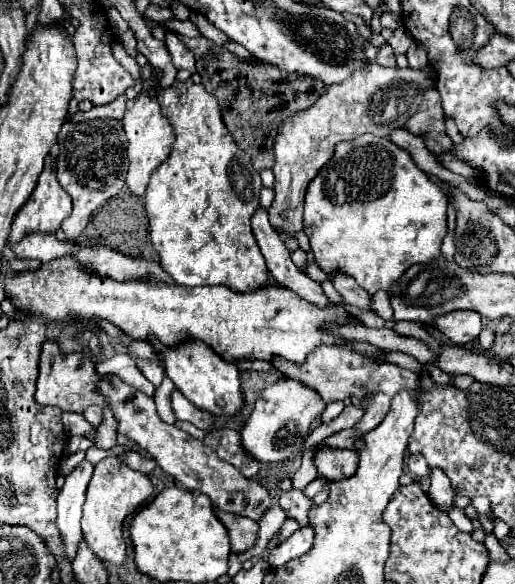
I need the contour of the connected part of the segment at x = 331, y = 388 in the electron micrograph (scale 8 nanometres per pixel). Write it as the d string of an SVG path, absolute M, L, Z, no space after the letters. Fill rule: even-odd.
M316 347L316 351L300 367L296 367L296 363L288 363L286 359L270 359L270 363L282 375L298 379L298 381L302 381L302 383L306 383L310 387L316 387L316 391L320 391L320 395L322 395L322 399L326 403L348 399L348 397L354 401L352 405L348 405L330 423L320 423L318 427L314 427L314 431L304 441L304 449L302 451L308 451L312 445L322 443L322 439L326 439L326 437L342 431L342 429L354 427L362 419L366 407L372 403L374 393L384 391L388 395L394 395L400 389L406 389L406 391L412 391L412 393L420 391L420 385L418 385L420 377L418 377L418 373L400 371L400 369L396 371L388 363L372 363L372 359L364 359L364 355L356 355L356 351L348 351L348 347ZM372 383L376 383L376 385L372 385Z

